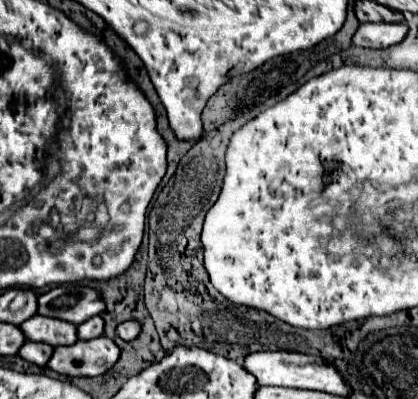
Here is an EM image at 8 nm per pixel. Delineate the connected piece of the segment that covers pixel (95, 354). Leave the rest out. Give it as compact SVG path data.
M110 337L76 341L68 347L56 347L48 367L72 377L96 377L106 373L120 357L118 345Z

